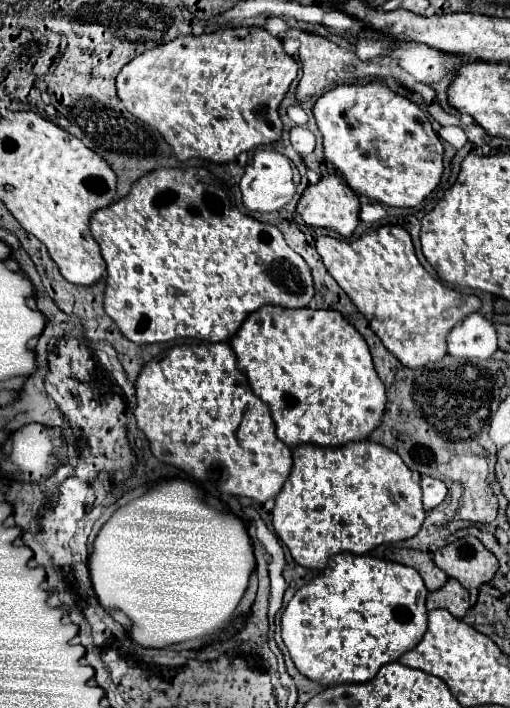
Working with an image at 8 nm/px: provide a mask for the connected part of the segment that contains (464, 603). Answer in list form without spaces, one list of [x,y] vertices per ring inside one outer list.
[[[453,578],[447,580],[447,584],[435,592],[429,592],[427,596],[427,608],[437,610],[445,608],[449,610],[455,618],[463,618],[465,612],[469,610],[469,592]]]

